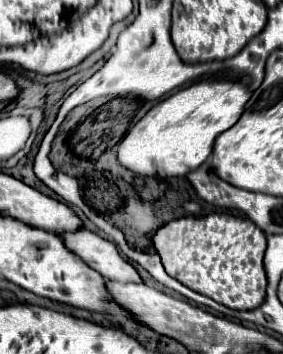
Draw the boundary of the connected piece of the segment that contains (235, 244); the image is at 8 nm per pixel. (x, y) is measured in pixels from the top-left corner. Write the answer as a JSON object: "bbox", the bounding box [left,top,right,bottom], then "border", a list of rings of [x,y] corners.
{"bbox":[153,213,265,309],"border":[[[225,213],[205,217],[179,217],[165,223],[153,235],[153,245],[165,271],[185,287],[211,297],[229,309],[255,309],[265,299],[265,235],[249,219]]]}

